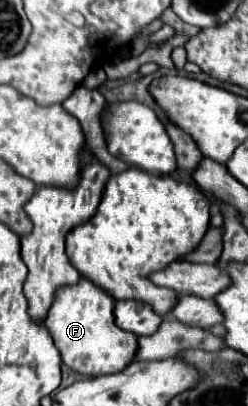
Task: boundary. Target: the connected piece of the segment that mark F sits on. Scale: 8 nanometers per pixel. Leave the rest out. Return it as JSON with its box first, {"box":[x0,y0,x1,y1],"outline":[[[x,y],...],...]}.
{"box":[47,276,137,376],"outline":[[[81,276],[77,284],[61,286],[55,292],[55,300],[47,314],[47,328],[61,352],[63,362],[87,376],[103,376],[123,370],[137,350],[137,336],[121,330],[113,316],[115,300],[101,286],[93,284],[89,278]]]}

